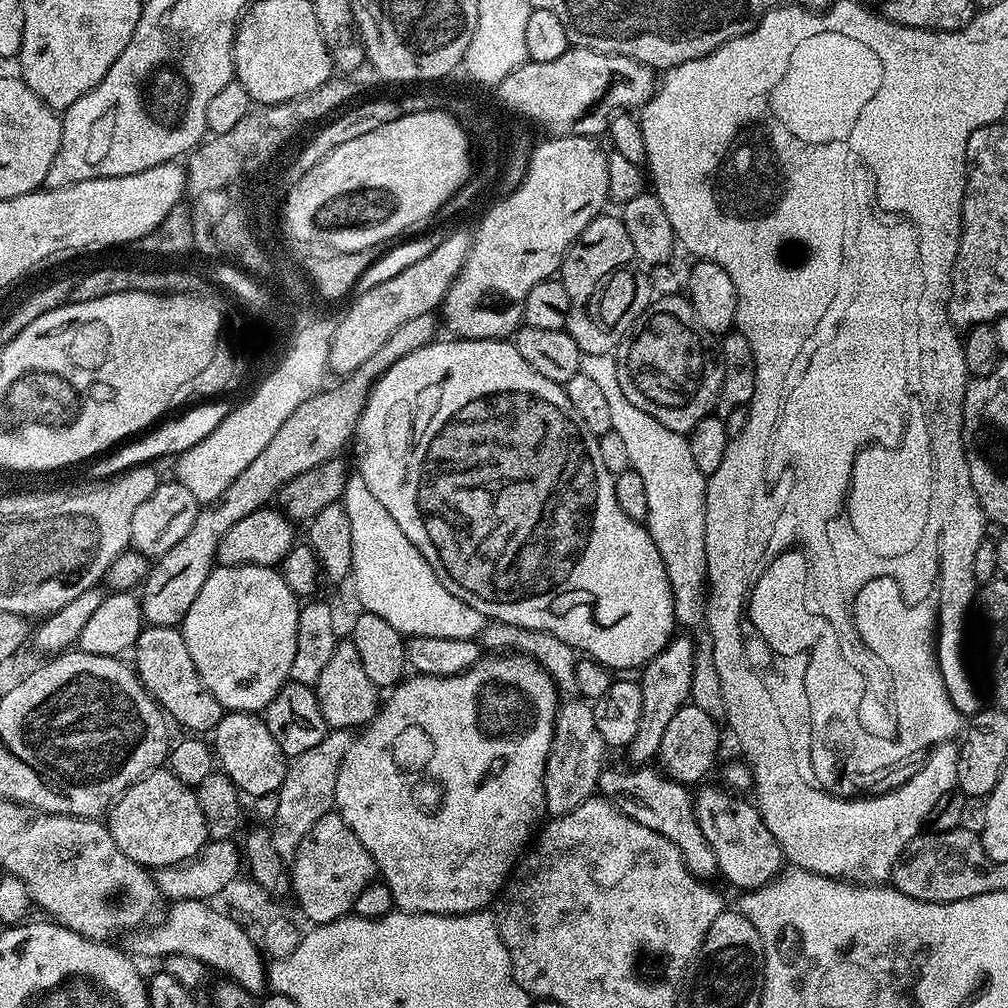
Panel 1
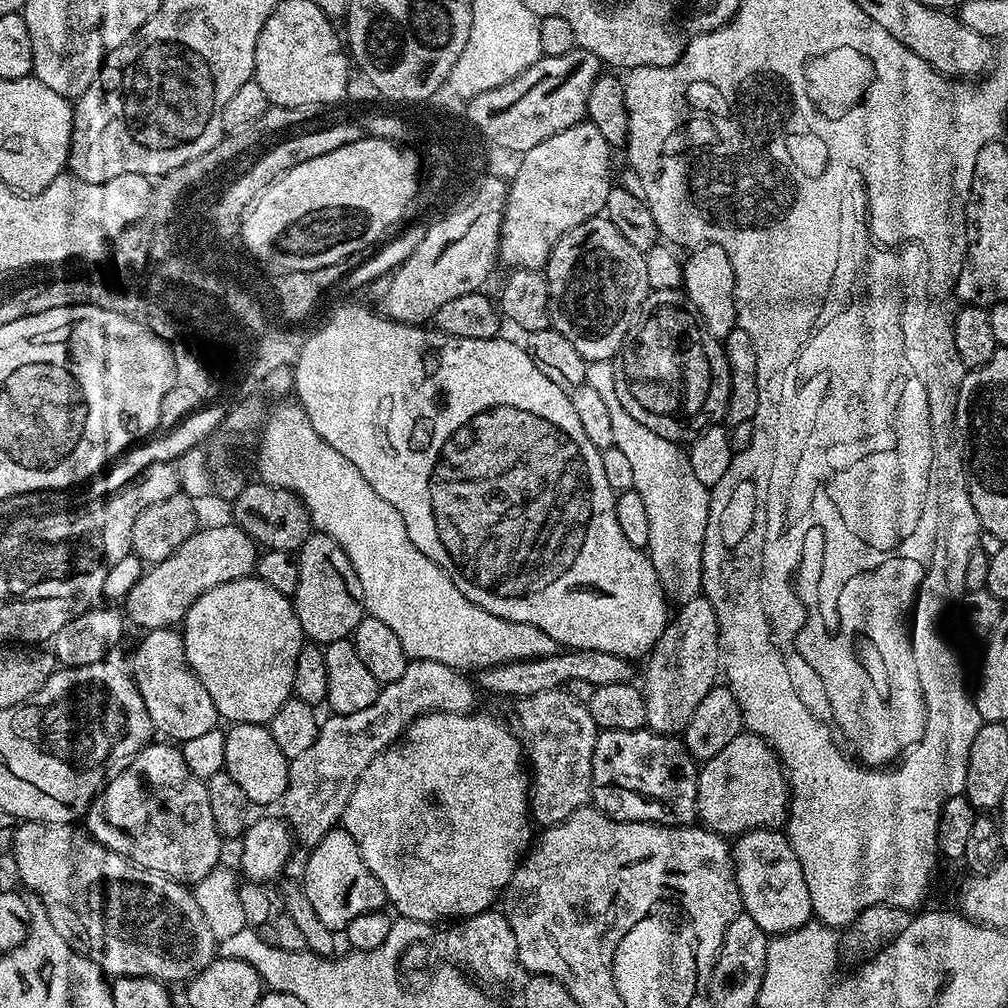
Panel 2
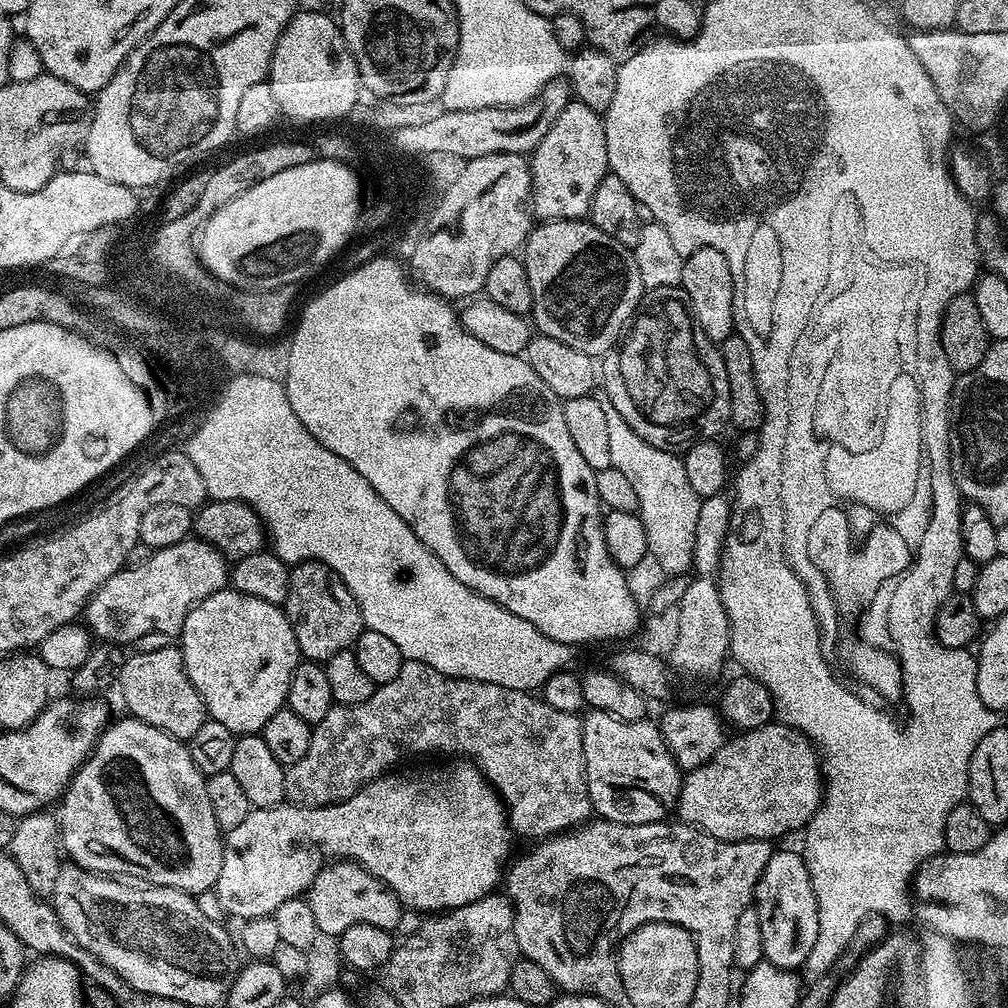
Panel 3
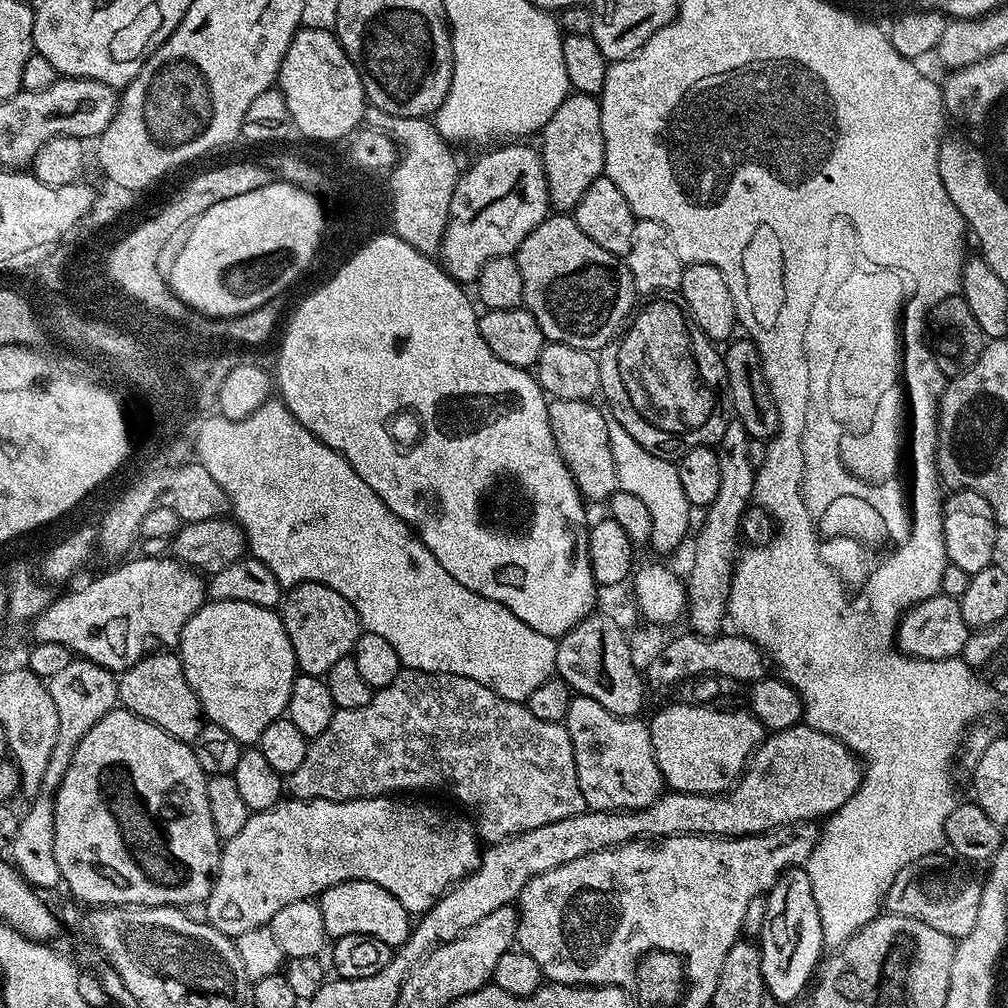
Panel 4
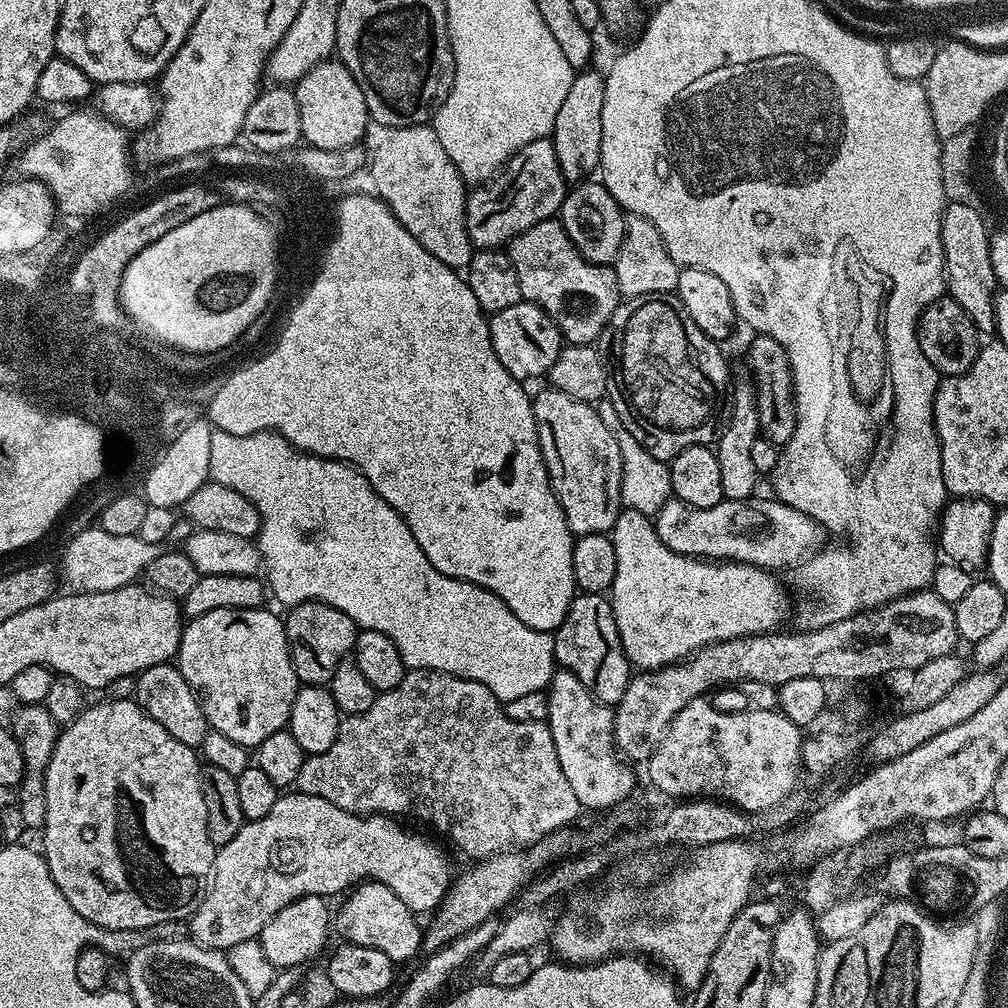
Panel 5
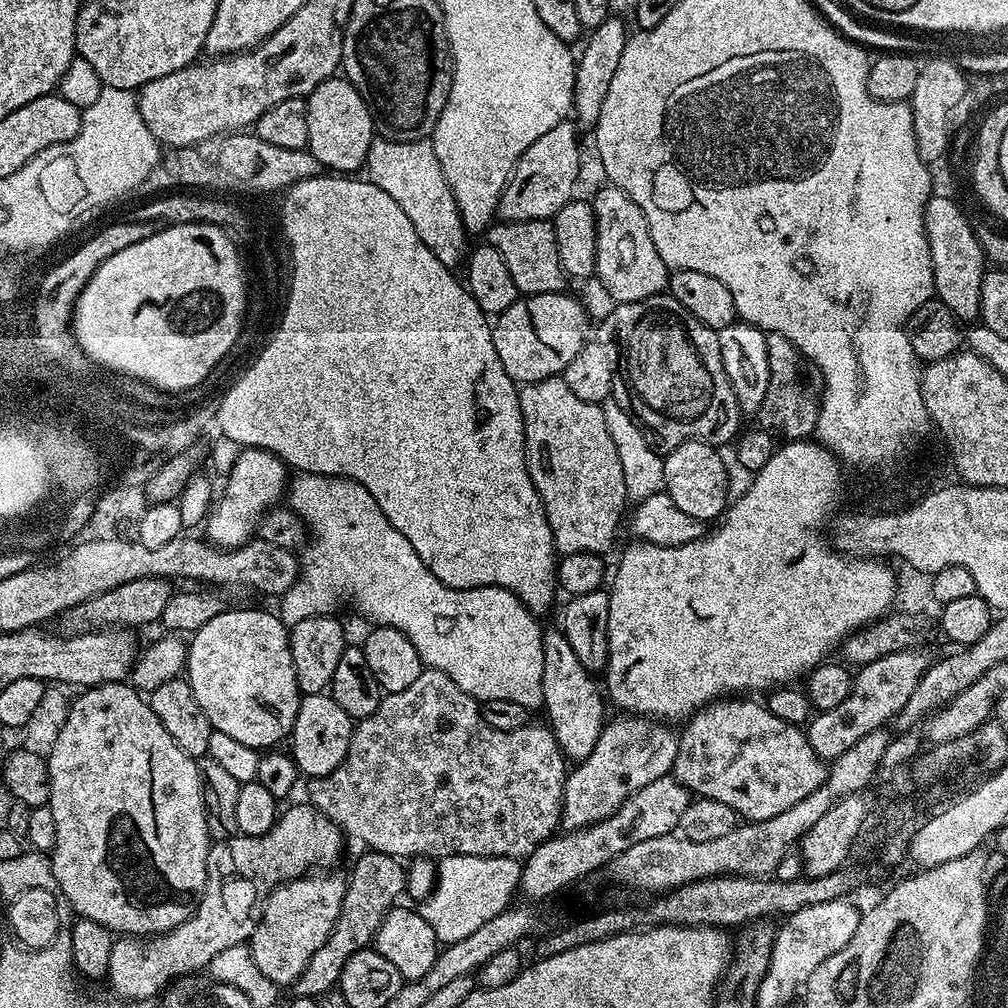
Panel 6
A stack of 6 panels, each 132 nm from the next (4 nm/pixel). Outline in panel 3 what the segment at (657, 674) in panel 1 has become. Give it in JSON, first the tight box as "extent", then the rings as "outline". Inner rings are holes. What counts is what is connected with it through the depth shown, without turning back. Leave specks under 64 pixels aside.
{"extent":[670,495,732,676],"outline":[[[727,495],[706,496],[698,510],[698,527],[694,529],[694,558],[692,568],[700,577],[684,584],[685,594],[680,607],[677,641],[670,653],[670,664],[684,676],[716,676],[730,656],[730,626],[726,606],[722,606],[719,583],[713,577],[720,567],[732,505]]]}

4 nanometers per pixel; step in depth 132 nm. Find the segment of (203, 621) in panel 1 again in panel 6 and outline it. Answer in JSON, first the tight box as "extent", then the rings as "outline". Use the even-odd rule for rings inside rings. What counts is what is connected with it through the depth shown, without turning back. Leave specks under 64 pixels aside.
{"extent":[186,608,302,750],"outline":[[[231,608],[191,633],[186,644],[186,679],[215,731],[230,734],[245,746],[272,750],[279,740],[291,737],[302,699],[290,654],[289,629],[275,611]]]}

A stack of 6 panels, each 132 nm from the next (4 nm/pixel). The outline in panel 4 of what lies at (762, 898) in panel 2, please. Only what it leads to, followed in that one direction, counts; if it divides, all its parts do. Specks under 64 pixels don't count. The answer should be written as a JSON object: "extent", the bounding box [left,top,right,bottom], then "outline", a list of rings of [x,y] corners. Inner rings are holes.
{"extent":[758,866,825,1006],"outline":[[[793,866],[779,876],[774,886],[766,894],[766,918],[764,929],[758,937],[760,961],[762,962],[762,978],[769,997],[772,996],[784,1006],[791,1005],[793,1000],[805,995],[817,975],[822,964],[822,955],[825,951],[822,938],[822,922],[818,918],[818,906],[814,902],[814,890],[810,886],[808,869],[804,866]]]}

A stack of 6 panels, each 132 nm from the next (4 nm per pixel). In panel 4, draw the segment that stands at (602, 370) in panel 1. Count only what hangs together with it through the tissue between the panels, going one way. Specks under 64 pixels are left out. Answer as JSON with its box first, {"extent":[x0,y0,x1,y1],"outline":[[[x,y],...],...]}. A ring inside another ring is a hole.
{"extent":[604,411,694,552],"outline":[[[612,411],[604,412],[606,430],[610,438],[610,454],[614,454],[614,470],[619,491],[635,496],[646,505],[650,513],[650,548],[656,552],[672,552],[688,536],[688,527],[692,524],[694,509],[692,503],[682,491],[682,481],[678,479],[676,464],[669,457],[661,456],[658,452],[646,450],[614,418]]]}

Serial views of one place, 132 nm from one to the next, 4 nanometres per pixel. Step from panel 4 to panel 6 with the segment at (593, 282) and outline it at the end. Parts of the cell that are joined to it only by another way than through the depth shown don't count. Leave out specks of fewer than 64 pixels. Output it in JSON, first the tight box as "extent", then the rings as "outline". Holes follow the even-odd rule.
{"extent":[486,220,565,297],"outline":[[[505,220],[496,222],[486,233],[486,242],[502,254],[514,277],[514,286],[525,297],[565,291],[564,267],[558,258],[558,242],[551,220]]]}

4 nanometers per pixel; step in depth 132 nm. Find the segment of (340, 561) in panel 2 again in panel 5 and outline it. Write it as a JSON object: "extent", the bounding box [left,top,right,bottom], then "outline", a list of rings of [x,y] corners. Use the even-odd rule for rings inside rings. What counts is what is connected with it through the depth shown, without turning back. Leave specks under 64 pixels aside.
{"extent":[284,600,358,686],"outline":[[[307,600],[295,605],[284,620],[288,635],[288,649],[292,652],[292,665],[296,679],[304,686],[324,686],[331,681],[338,662],[355,649],[358,629],[356,623],[342,610],[317,600]]]}

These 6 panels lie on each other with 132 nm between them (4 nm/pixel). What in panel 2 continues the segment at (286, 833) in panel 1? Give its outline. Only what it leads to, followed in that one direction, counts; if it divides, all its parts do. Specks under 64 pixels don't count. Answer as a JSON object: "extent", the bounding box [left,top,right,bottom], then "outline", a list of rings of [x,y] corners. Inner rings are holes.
{"extent":[282,660,478,850],"outline":[[[409,660],[408,665],[406,666],[406,671],[403,672],[402,678],[398,678],[398,682],[394,682],[393,684],[386,684],[386,685],[383,685],[383,687],[381,687],[380,693],[378,694],[378,698],[374,702],[374,706],[366,706],[366,710],[357,710],[354,714],[346,714],[345,716],[337,716],[335,714],[332,714],[332,715],[329,715],[330,718],[328,721],[325,719],[323,721],[323,723],[321,723],[320,729],[318,730],[318,738],[314,738],[314,746],[308,747],[308,749],[306,749],[306,751],[304,753],[298,754],[298,758],[294,758],[289,763],[289,765],[288,765],[288,785],[286,786],[286,790],[284,791],[284,799],[282,801],[282,807],[284,807],[284,816],[285,816],[285,817],[283,816],[283,819],[286,821],[286,824],[287,824],[286,819],[288,819],[288,824],[290,827],[292,827],[293,834],[296,835],[297,838],[300,839],[301,842],[305,844],[305,849],[311,850],[311,848],[313,846],[315,846],[316,843],[319,842],[319,840],[324,835],[326,835],[326,833],[328,833],[328,831],[331,830],[331,828],[337,827],[337,825],[339,825],[341,823],[341,821],[343,821],[344,811],[346,810],[346,806],[348,805],[348,799],[350,798],[350,794],[354,790],[354,786],[358,782],[358,778],[366,770],[366,766],[370,766],[370,762],[374,762],[374,758],[377,756],[377,754],[379,752],[386,751],[388,749],[388,747],[391,746],[391,744],[396,743],[396,741],[399,740],[401,736],[403,736],[404,731],[407,730],[408,725],[411,724],[412,721],[416,720],[420,716],[425,716],[427,712],[471,712],[471,711],[473,711],[473,709],[475,709],[477,707],[477,704],[476,704],[476,692],[478,693],[477,685],[475,683],[473,683],[473,681],[471,679],[470,679],[470,681],[468,681],[467,678],[464,676],[467,676],[467,675],[461,674],[459,671],[457,671],[457,669],[451,668],[450,666],[446,666],[442,662],[430,662],[429,660]]]}

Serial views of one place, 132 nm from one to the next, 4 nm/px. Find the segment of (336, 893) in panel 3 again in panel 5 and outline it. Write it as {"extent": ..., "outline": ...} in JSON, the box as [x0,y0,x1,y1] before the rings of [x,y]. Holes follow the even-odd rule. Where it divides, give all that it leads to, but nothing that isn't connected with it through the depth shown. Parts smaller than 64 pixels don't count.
{"extent":[334,880,422,962],"outline":[[[379,880],[361,882],[343,900],[340,913],[337,916],[335,913],[334,924],[335,927],[336,924],[340,927],[347,943],[374,946],[374,950],[382,950],[382,954],[386,954],[386,958],[394,962],[417,959],[416,951],[419,953],[422,948],[422,924],[416,921],[419,920],[417,913],[411,912],[406,902],[402,902],[402,898],[398,898],[394,890],[390,890],[390,886],[381,884]]]}

